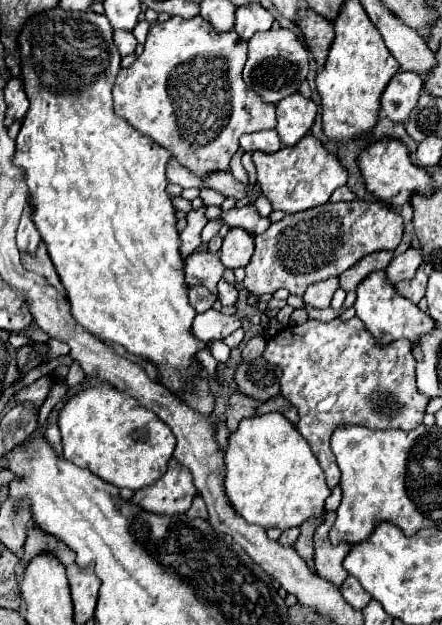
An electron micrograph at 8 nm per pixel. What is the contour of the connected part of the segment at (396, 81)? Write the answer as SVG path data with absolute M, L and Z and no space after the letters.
M397 72L381 96L381 110L393 122L407 122L423 90L423 78L415 72Z

